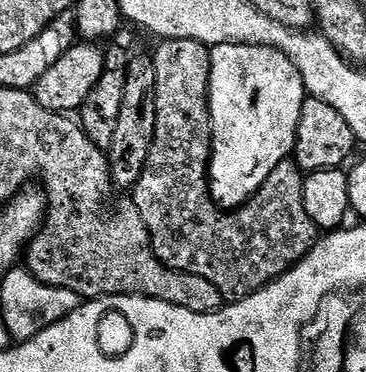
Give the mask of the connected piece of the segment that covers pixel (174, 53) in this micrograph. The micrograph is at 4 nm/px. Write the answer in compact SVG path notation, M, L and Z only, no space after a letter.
M162 40L159 45L159 48L153 49L152 52L158 83L156 86L156 130L152 150L148 154L148 162L132 189L132 199L136 210L140 210L140 218L144 218L144 226L148 226L150 241L160 262L164 262L169 268L188 274L200 274L200 278L208 278L208 282L212 282L212 286L216 286L216 290L220 290L220 294L227 301L243 300L245 296L250 296L253 292L263 291L270 281L277 280L287 270L301 262L320 239L319 228L314 225L312 218L308 218L308 210L304 210L304 186L302 185L304 176L293 159L287 158L284 162L280 162L280 166L276 166L276 170L272 170L272 174L268 174L264 186L260 186L260 190L254 193L246 203L233 210L219 208L210 197L208 175L210 170L210 48L195 40Z

